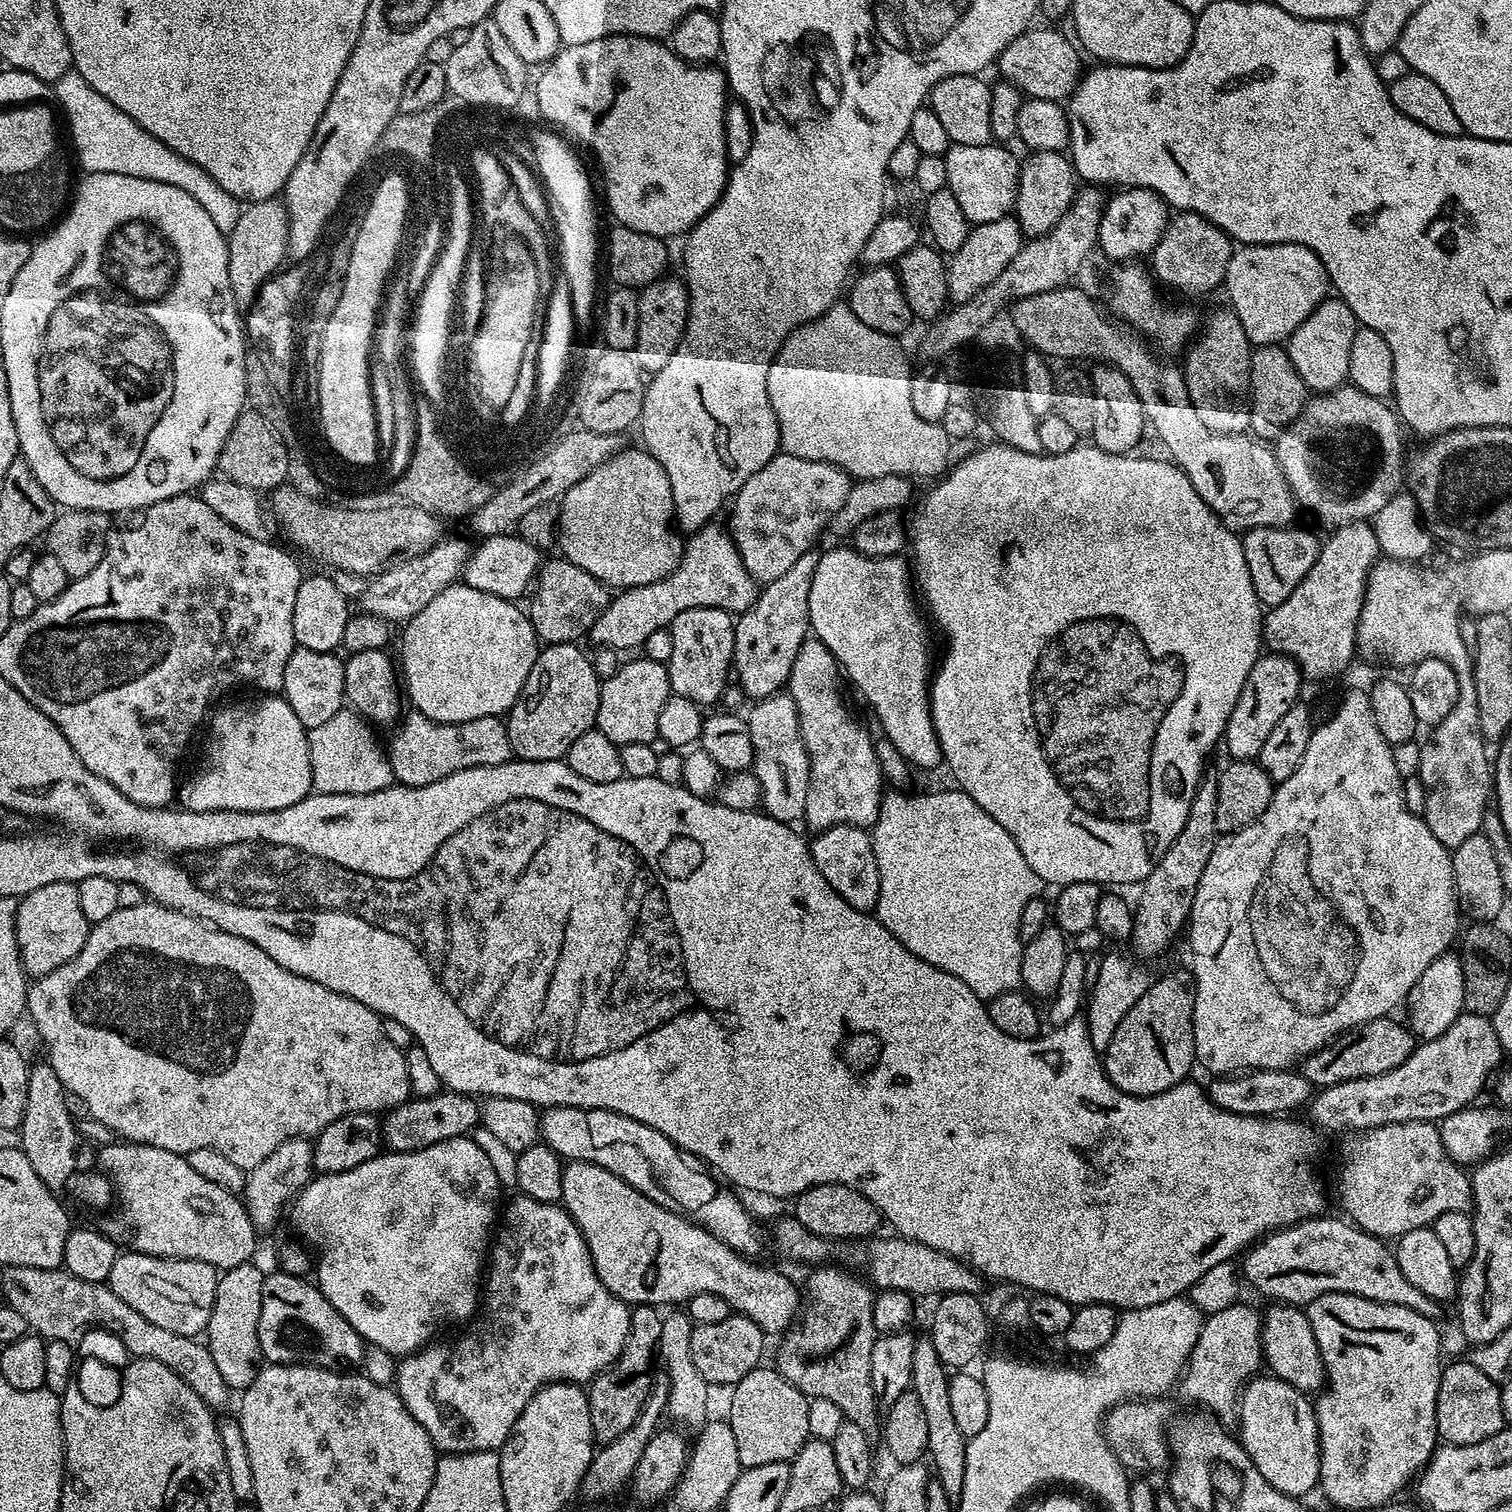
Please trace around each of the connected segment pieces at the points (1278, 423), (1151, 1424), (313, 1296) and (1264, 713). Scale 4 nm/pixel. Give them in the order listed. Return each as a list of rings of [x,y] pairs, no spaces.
[[[1265,344],[1253,351],[1250,362],[1250,386],[1252,387],[1251,435],[1261,442],[1275,442],[1298,418],[1310,396],[1298,370],[1294,370],[1294,362],[1290,362],[1287,347],[1280,344]]]
[[[1133,1398],[1115,1404],[1104,1417],[1102,1431],[1110,1450],[1126,1470],[1136,1474],[1150,1474],[1170,1464],[1170,1423],[1168,1408],[1160,1398]]]
[[[269,1271],[262,1286],[262,1314],[258,1318],[261,1357],[270,1364],[309,1364],[315,1368],[352,1370],[363,1361],[366,1341],[330,1306],[315,1283],[304,1276]]]
[[[1261,655],[1254,670],[1250,670],[1250,678],[1246,678],[1246,686],[1242,686],[1242,694],[1238,694],[1238,702],[1222,737],[1223,747],[1228,747],[1232,760],[1256,760],[1259,757],[1262,742],[1266,742],[1270,730],[1274,730],[1282,714],[1301,699],[1300,680],[1300,665],[1288,656]]]

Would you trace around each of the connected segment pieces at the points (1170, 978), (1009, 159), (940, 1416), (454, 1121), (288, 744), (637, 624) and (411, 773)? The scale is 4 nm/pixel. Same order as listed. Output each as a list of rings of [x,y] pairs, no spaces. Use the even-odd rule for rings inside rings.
[[[1189,969],[1172,970],[1168,974],[1158,976],[1134,1006],[1118,1022],[1118,1030],[1114,1030],[1114,1038],[1110,1038],[1108,1048],[1102,1053],[1104,1072],[1110,1082],[1118,1090],[1135,1096],[1153,1096],[1170,1090],[1176,1084],[1185,1083],[1189,1079],[1188,1071],[1196,1060],[1196,1043],[1194,1042],[1194,1002],[1196,1001],[1195,980]]]
[[[999,143],[982,146],[962,146],[952,144],[944,153],[946,162],[946,182],[950,194],[962,206],[969,225],[998,222],[998,218],[1009,215],[1016,207],[1021,161],[1011,152],[1011,147]]]
[[[917,1339],[914,1348],[911,1391],[918,1394],[926,1417],[926,1426],[928,1427],[927,1455],[930,1460],[932,1456],[933,1465],[931,1464],[931,1467],[934,1469],[935,1479],[939,1480],[948,1496],[958,1498],[962,1494],[962,1478],[966,1478],[968,1440],[962,1434],[962,1430],[958,1430],[958,1426],[954,1423],[954,1413],[950,1407],[949,1379],[949,1373],[938,1358],[938,1350],[934,1350],[932,1339]],[[934,1467],[936,1467],[936,1472]]]
[[[451,1090],[428,1097],[415,1097],[385,1115],[381,1125],[383,1143],[389,1151],[408,1153],[448,1141],[452,1137],[465,1136],[479,1123],[479,1107],[473,1097]]]
[[[264,694],[259,698],[211,713],[208,753],[200,769],[178,788],[179,803],[184,803],[181,805],[187,811],[273,812],[294,806],[312,792],[309,729],[298,722],[298,714],[290,710],[283,695]]]
[[[709,526],[693,532],[687,537],[684,545],[684,553],[678,562],[678,566],[666,578],[658,582],[650,582],[646,586],[637,588],[625,588],[617,591],[602,610],[601,616],[594,622],[590,631],[590,639],[604,648],[640,648],[655,632],[667,629],[674,622],[682,610],[694,610],[695,608],[717,608],[733,614],[739,614],[754,606],[758,595],[758,582],[746,570],[742,558],[738,554],[736,544],[727,531],[724,532],[717,526]]]
[[[415,710],[395,725],[396,733],[386,744],[393,777],[406,786],[430,786],[438,778],[467,768],[504,764],[513,759],[507,723],[501,717],[474,718],[461,724],[438,724]]]

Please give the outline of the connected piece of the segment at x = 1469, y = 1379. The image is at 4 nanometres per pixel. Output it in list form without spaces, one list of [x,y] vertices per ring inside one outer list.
[[[1460,1358],[1457,1364],[1443,1365],[1436,1403],[1436,1434],[1444,1444],[1473,1444],[1503,1432],[1506,1425],[1502,1414],[1500,1384],[1486,1378],[1478,1366]]]

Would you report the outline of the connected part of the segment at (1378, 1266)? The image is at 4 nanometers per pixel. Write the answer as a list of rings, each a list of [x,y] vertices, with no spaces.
[[[1321,1214],[1313,1219],[1292,1224],[1289,1228],[1269,1232],[1264,1239],[1256,1241],[1243,1253],[1243,1279],[1245,1281],[1248,1279],[1262,1295],[1269,1296],[1269,1301],[1282,1304],[1307,1306],[1310,1302],[1314,1302],[1314,1298],[1318,1298],[1322,1294],[1349,1292],[1374,1302],[1406,1306],[1423,1316],[1439,1317],[1441,1305],[1437,1301],[1431,1300],[1426,1294],[1422,1294],[1422,1290],[1410,1286],[1410,1282],[1406,1282],[1406,1274],[1402,1274],[1402,1270],[1398,1266],[1395,1251],[1389,1245],[1387,1248],[1384,1245],[1387,1243],[1381,1237],[1371,1236],[1347,1219],[1339,1219],[1331,1220],[1328,1214]]]

